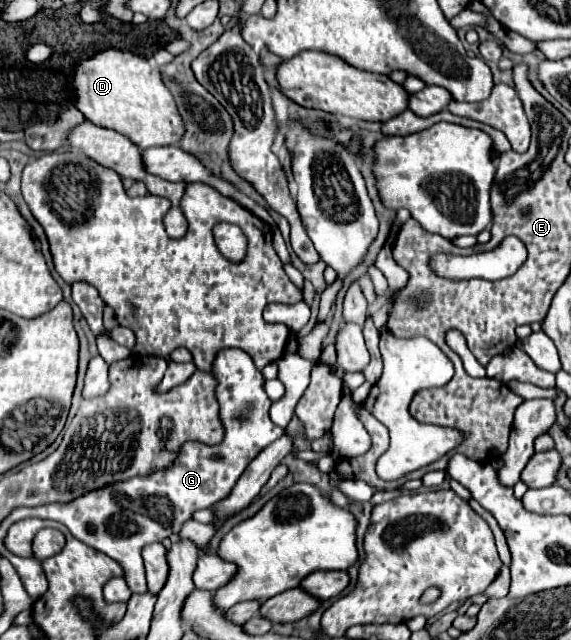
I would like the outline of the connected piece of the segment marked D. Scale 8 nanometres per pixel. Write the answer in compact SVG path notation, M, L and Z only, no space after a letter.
M108 48L82 60L72 68L72 90L74 106L88 122L100 128L116 128L138 148L170 146L184 134L174 98L164 86L158 68L132 52Z

